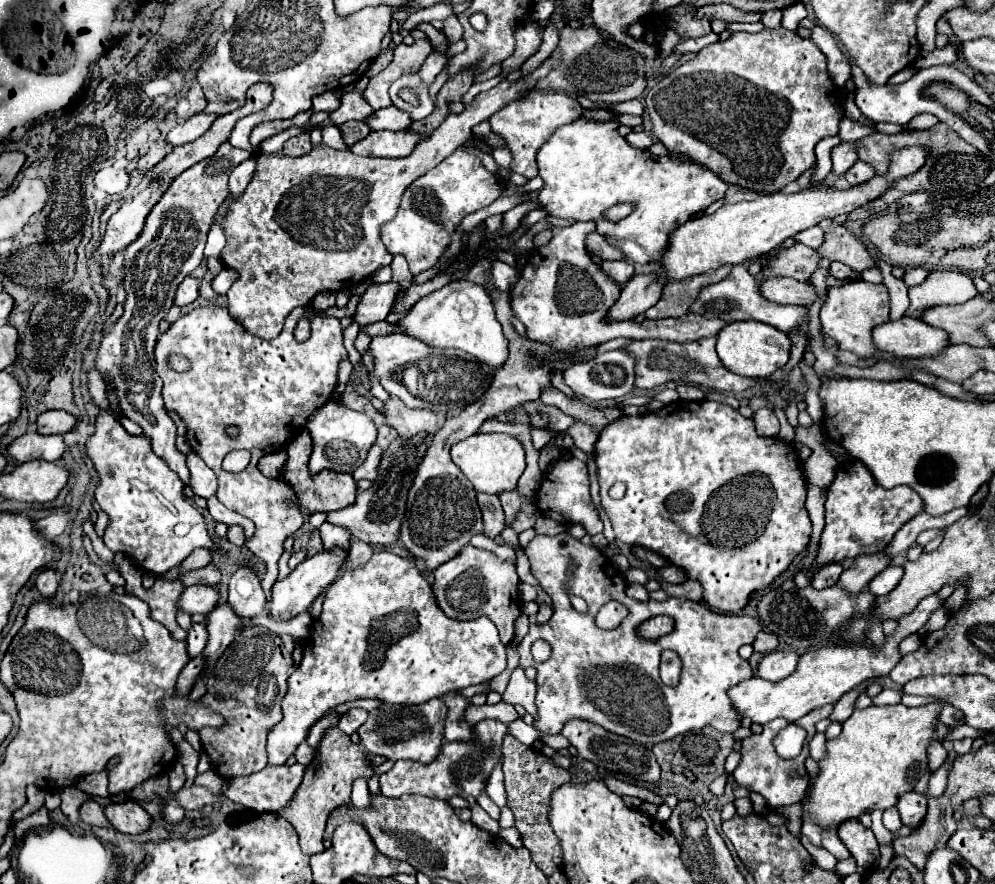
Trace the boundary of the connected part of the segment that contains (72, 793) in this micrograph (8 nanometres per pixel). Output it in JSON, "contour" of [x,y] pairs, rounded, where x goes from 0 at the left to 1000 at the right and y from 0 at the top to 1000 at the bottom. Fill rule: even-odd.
{"contour":[[[66,891],[60,896],[62,900],[62,912],[60,916],[64,919],[64,923],[70,928],[70,930],[78,930],[78,914],[84,910],[84,903],[86,898],[80,896],[80,894],[74,894],[74,891]]]}

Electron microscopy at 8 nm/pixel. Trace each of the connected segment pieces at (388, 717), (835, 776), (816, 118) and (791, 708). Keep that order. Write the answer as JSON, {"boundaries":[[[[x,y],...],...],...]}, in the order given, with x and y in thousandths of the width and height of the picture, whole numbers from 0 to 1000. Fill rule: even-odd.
{"boundaries":[[[[434,790],[428,792],[426,796],[414,796],[412,801],[404,801],[398,796],[384,796],[382,801],[370,805],[370,814],[364,819],[360,826],[362,839],[370,853],[380,853],[386,855],[388,860],[418,860],[424,864],[432,864],[444,844],[446,837],[446,792],[444,790]],[[382,819],[388,821],[394,833],[382,830]]],[[[945,792],[925,801],[901,796],[858,803],[848,817],[846,830],[830,837],[830,857],[822,860],[820,880],[812,878],[806,925],[818,928],[824,939],[840,939],[850,928],[901,912],[903,900],[919,894],[933,869],[931,846],[939,833],[945,803]]],[[[778,32],[778,34],[766,34],[762,38],[752,38],[752,36],[740,36],[732,45],[718,48],[710,54],[706,54],[697,66],[691,70],[679,75],[671,86],[663,88],[651,104],[649,104],[649,122],[657,140],[657,152],[659,156],[677,174],[687,174],[710,190],[714,190],[720,197],[728,197],[730,208],[744,210],[746,215],[760,217],[760,219],[774,219],[774,217],[784,217],[792,206],[798,206],[806,195],[810,195],[818,183],[818,165],[830,156],[842,152],[842,138],[848,131],[848,122],[844,115],[844,102],[836,95],[830,81],[830,63],[820,54],[820,50],[812,43],[804,43],[800,36],[794,36],[790,32]]],[[[933,674],[929,676],[921,688],[919,692],[915,692],[913,697],[907,697],[903,701],[903,710],[896,719],[890,719],[888,724],[888,731],[884,735],[880,735],[878,731],[870,731],[870,729],[864,729],[864,726],[850,726],[850,729],[838,729],[838,731],[826,731],[822,735],[814,735],[810,740],[804,742],[804,749],[802,749],[802,756],[798,762],[794,762],[792,767],[776,774],[776,771],[770,771],[762,765],[756,765],[754,769],[734,778],[734,790],[736,790],[736,796],[740,799],[740,803],[754,812],[756,817],[760,819],[770,819],[778,812],[790,812],[792,817],[798,817],[802,812],[806,812],[808,808],[812,808],[816,801],[824,801],[828,796],[838,796],[842,794],[842,790],[864,776],[866,771],[870,769],[884,769],[888,765],[894,762],[894,758],[907,747],[907,740],[903,735],[905,726],[911,722],[911,717],[919,717],[923,715],[933,697],[945,686],[945,679],[943,674]]]]}

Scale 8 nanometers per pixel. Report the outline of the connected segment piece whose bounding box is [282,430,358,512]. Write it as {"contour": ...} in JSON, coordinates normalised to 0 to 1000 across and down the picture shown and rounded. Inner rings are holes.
{"contour":[[[310,486],[302,489],[299,495],[287,507],[287,511],[289,511],[289,523],[287,523],[287,532],[285,532],[283,541],[285,541],[285,545],[289,545],[289,550],[295,552],[295,557],[299,561],[299,570],[304,575],[310,575],[312,579],[334,579],[334,577],[348,575],[358,566],[360,550],[352,536],[338,536],[338,534],[326,532],[320,538],[312,538],[310,516],[314,511],[314,498],[310,493]]]}

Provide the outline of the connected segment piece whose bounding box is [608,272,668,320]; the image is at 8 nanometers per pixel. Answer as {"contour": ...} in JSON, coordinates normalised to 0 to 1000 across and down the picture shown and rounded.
{"contour":[[[659,308],[635,312],[625,324],[625,333],[623,333],[621,342],[613,348],[611,360],[613,362],[631,362],[631,360],[639,360],[641,355],[649,353],[663,339],[665,326],[669,324],[669,319],[671,317],[667,317],[667,321],[663,321],[663,317],[659,317]]]}

